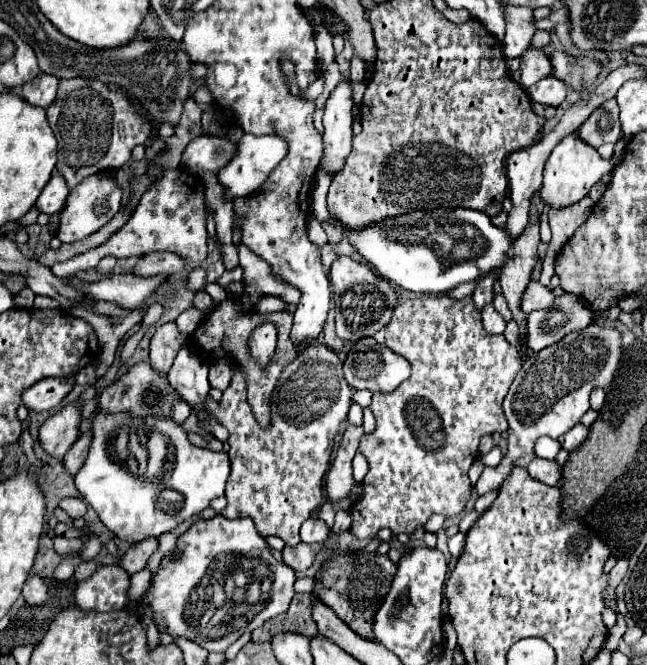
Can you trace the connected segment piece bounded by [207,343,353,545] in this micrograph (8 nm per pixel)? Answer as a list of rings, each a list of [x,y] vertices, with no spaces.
[[[313,343],[301,351],[297,357],[281,371],[277,385],[271,393],[271,425],[261,427],[247,405],[247,377],[245,373],[235,367],[229,387],[223,391],[221,403],[207,399],[209,411],[227,427],[231,433],[229,437],[229,459],[231,459],[231,475],[227,481],[225,497],[227,507],[221,511],[227,519],[251,517],[257,525],[257,531],[263,537],[275,535],[281,537],[287,545],[299,543],[299,527],[305,519],[309,519],[315,509],[325,501],[323,491],[323,477],[329,469],[329,459],[333,451],[333,439],[339,431],[339,425],[345,421],[347,411],[351,407],[351,387],[343,377],[343,363],[333,349],[321,343]]]

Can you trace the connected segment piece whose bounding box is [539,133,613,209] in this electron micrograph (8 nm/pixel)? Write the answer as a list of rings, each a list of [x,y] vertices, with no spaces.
[[[577,133],[567,135],[551,153],[547,165],[545,165],[545,173],[543,173],[543,185],[539,189],[539,197],[543,201],[545,207],[553,207],[553,209],[563,209],[569,205],[579,203],[583,197],[587,197],[589,189],[605,175],[613,169],[611,161],[605,161],[599,157],[599,153],[585,145]]]

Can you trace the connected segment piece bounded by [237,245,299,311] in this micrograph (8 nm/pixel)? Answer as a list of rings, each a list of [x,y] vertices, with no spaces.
[[[239,245],[237,251],[239,251],[239,265],[243,269],[243,283],[245,283],[245,293],[241,295],[243,311],[251,311],[257,305],[259,297],[265,295],[279,297],[287,305],[297,305],[299,291],[295,287],[271,277],[269,265],[263,259],[259,259],[255,253],[247,251],[245,245]]]

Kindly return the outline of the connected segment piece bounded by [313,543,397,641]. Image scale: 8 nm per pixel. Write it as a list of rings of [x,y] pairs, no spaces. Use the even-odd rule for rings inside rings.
[[[331,543],[329,549],[333,551],[333,555],[323,563],[321,571],[315,575],[313,591],[357,635],[375,641],[375,635],[371,631],[371,619],[375,617],[375,611],[379,611],[379,603],[383,603],[387,591],[391,589],[391,577],[395,577],[397,565],[387,555],[377,557],[377,551],[347,549],[345,553],[337,553],[335,543]]]

